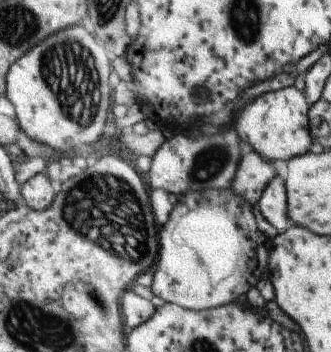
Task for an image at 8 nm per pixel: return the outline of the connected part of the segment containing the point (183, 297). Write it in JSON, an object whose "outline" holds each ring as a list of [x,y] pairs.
{"outline":[[[232,189],[180,194],[170,217],[161,233],[161,259],[155,281],[151,284],[153,294],[165,302],[173,302],[192,310],[213,309],[237,301],[261,279],[270,279],[272,240],[259,229],[253,206]]]}

